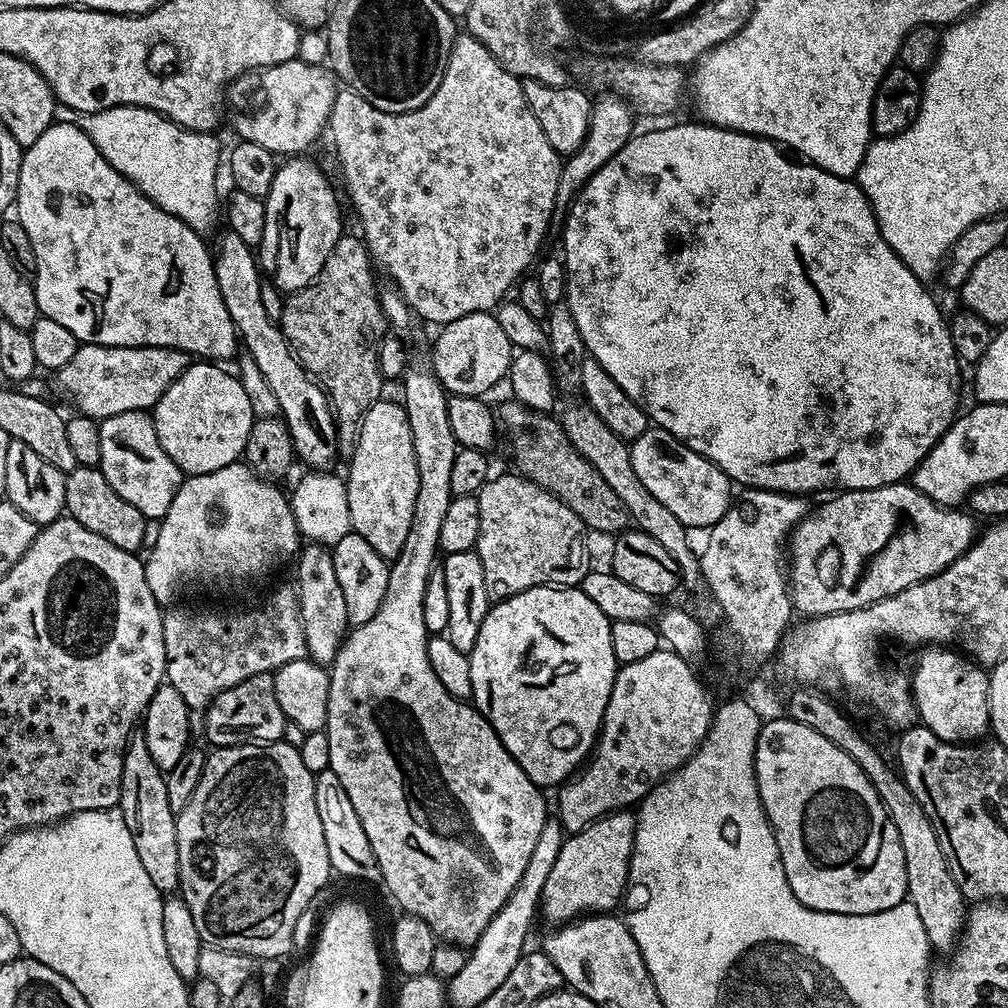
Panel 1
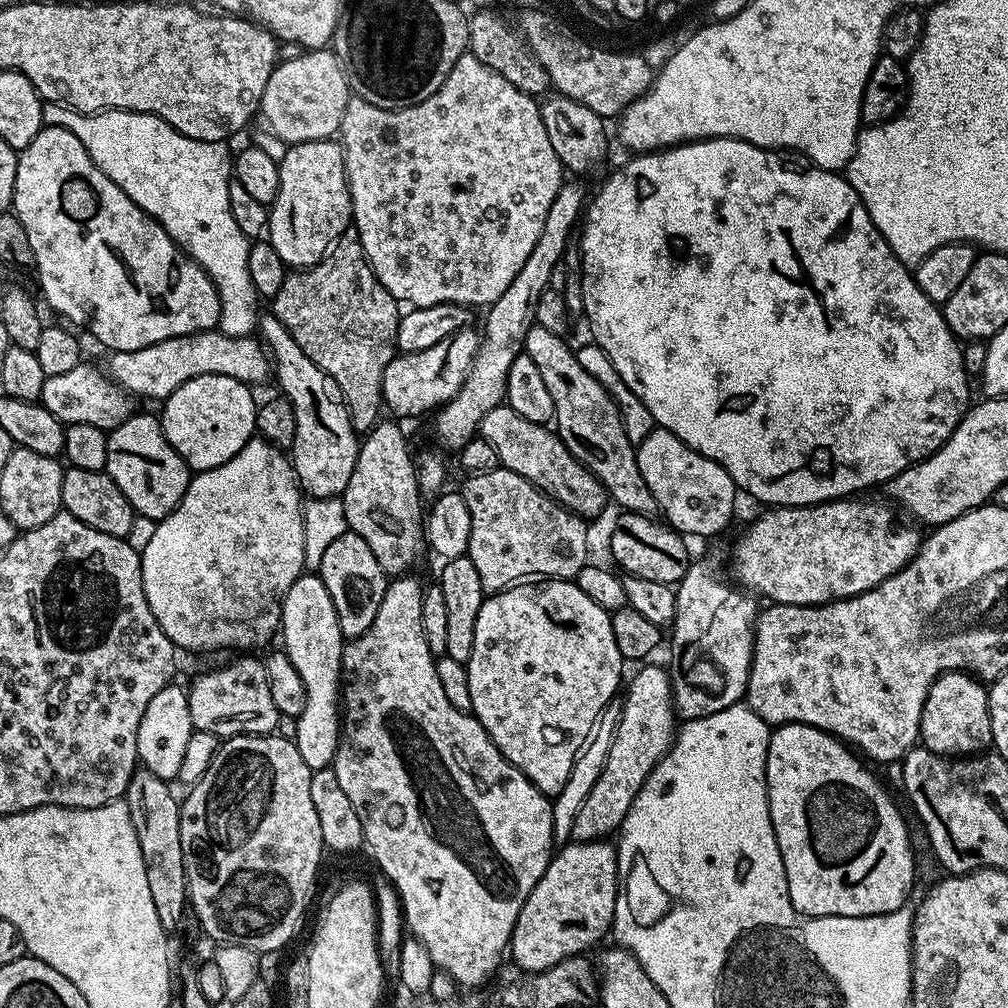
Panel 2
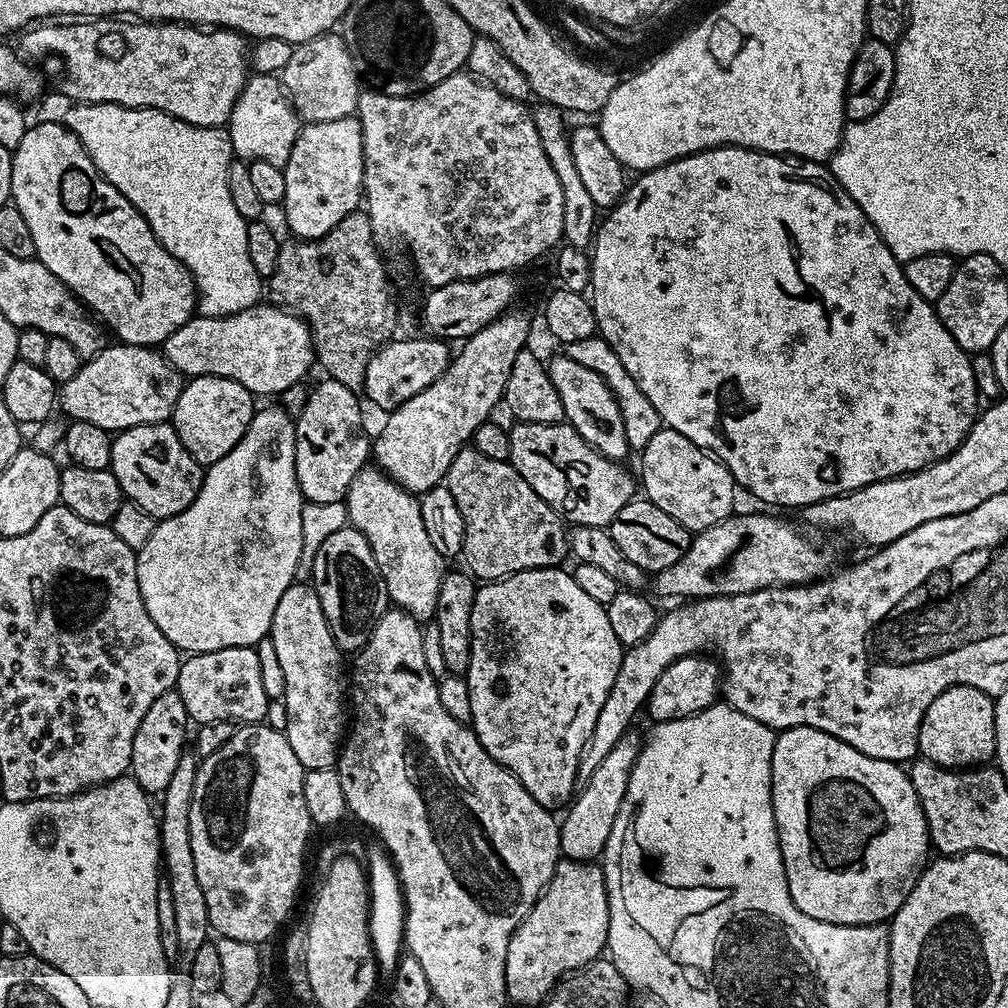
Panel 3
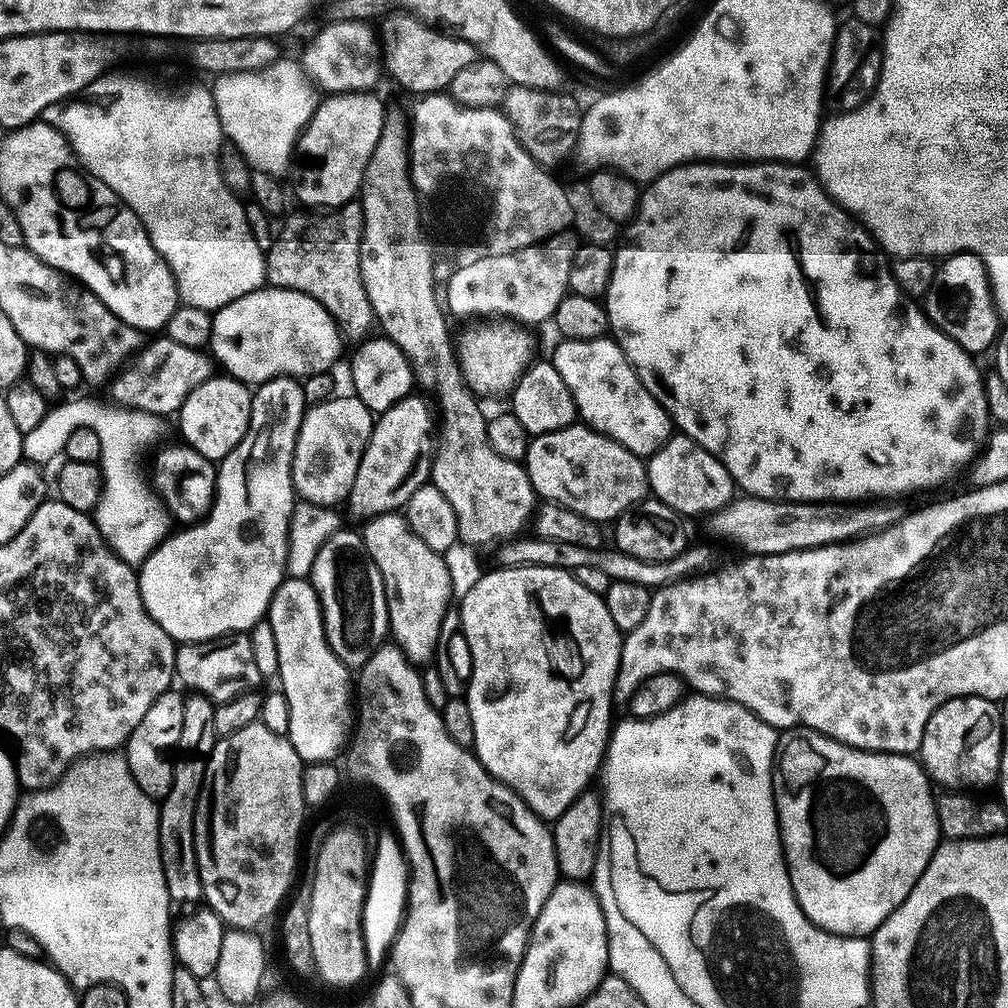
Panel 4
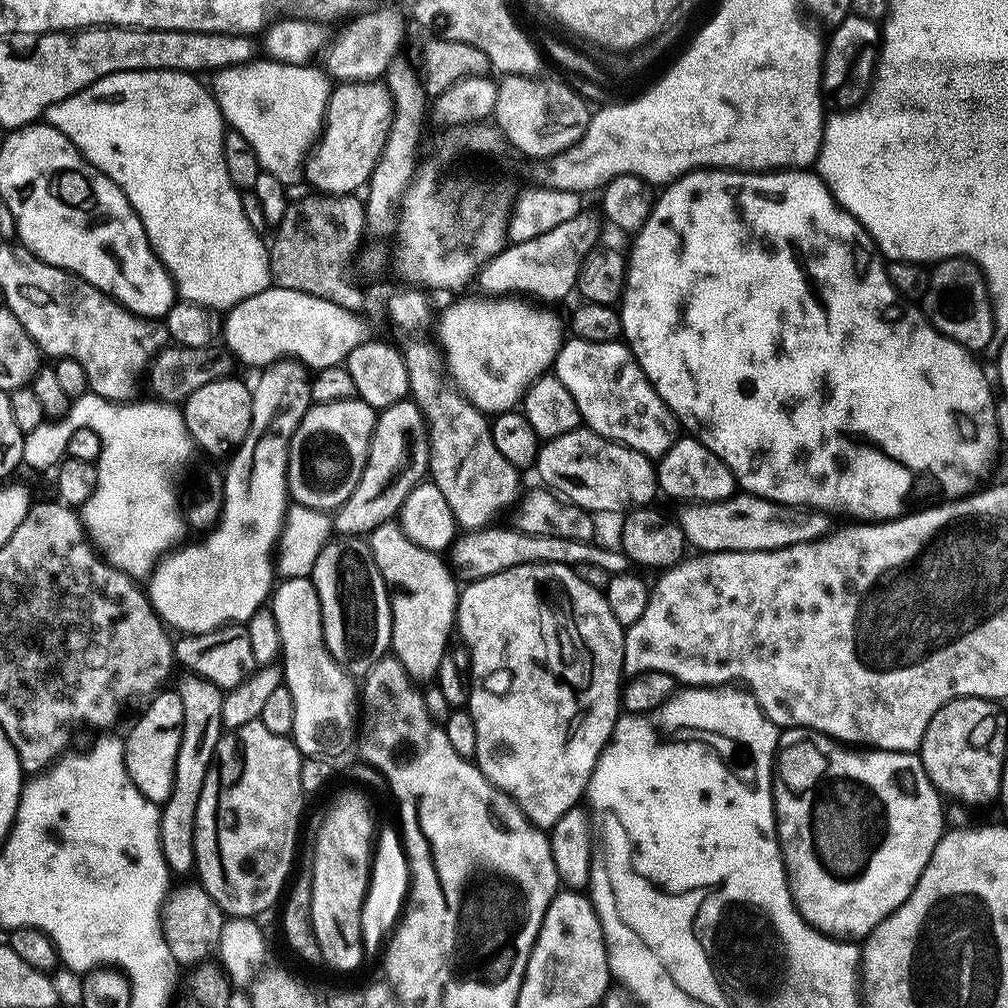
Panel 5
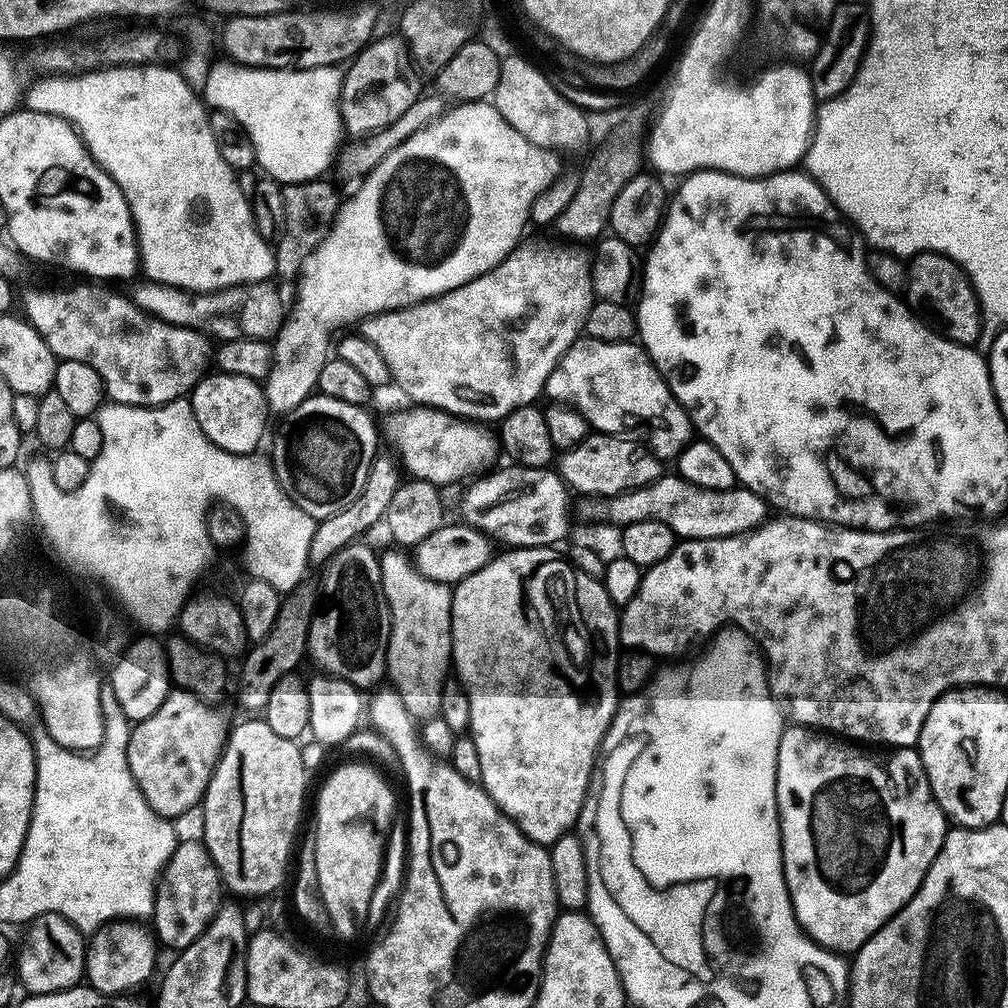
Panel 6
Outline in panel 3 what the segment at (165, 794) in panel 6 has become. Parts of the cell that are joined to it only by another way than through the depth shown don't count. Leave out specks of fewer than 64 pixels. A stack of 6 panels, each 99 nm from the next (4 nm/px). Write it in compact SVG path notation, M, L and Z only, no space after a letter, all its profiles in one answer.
M175 690L162 694L154 702L154 706L150 706L150 710L146 710L146 718L142 718L142 726L138 726L138 734L134 734L134 750L132 751L132 767L130 769L132 779L137 780L145 792L162 794L166 790L166 786L170 786L170 777L173 776L174 770L178 770L180 757L186 752L184 735L187 734L188 728L190 732L186 706L182 706L182 698Z

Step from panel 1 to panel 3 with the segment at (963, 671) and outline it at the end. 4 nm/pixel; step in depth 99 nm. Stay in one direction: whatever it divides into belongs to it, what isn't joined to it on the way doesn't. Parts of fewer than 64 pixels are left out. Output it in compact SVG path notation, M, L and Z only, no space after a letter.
M965 684L938 694L922 718L918 752L925 760L957 770L968 770L991 761L996 754L996 705L993 697Z

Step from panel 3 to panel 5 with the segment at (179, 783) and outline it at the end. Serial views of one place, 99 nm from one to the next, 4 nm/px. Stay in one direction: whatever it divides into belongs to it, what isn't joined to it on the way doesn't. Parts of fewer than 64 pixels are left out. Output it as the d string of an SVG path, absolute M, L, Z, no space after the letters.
M184 674L174 690L179 694L184 707L184 737L180 740L180 750L176 759L176 778L172 787L172 794L167 803L162 806L160 814L160 848L164 851L164 861L168 863L173 873L193 871L196 863L196 811L198 798L202 794L204 779L216 755L216 748L220 745L220 737L224 723L222 722L222 704L224 692L214 682L195 674Z

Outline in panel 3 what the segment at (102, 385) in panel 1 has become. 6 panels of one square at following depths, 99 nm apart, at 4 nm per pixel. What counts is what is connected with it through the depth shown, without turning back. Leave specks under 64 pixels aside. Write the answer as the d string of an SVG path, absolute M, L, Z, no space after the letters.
M266 302L236 315L195 315L164 341L162 353L184 376L230 378L257 397L279 396L287 387L301 383L316 362L307 323L295 313Z

